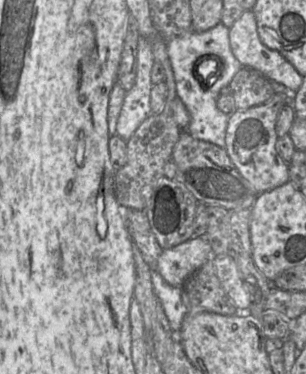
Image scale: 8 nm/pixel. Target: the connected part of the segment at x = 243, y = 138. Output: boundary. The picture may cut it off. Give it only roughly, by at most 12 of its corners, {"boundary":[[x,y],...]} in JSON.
{"boundary":[[286,96],[228,118],[225,149],[258,194],[289,182]]}

